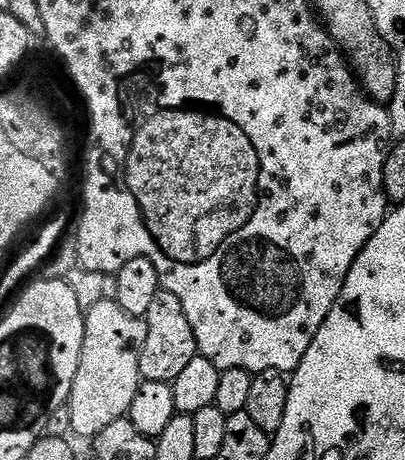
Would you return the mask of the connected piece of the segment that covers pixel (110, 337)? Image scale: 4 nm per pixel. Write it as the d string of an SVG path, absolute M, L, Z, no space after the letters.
M108 297L101 303L87 308L84 317L84 340L78 373L74 377L72 396L67 409L72 422L71 434L81 435L88 441L95 440L106 425L125 418L141 385L140 350L146 341L146 325L143 319L126 313L116 304L115 298Z

